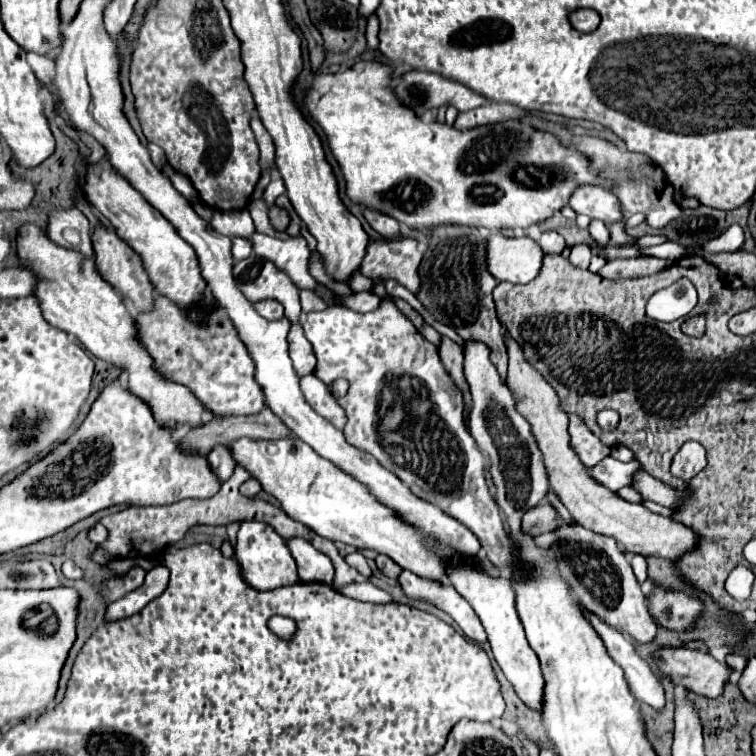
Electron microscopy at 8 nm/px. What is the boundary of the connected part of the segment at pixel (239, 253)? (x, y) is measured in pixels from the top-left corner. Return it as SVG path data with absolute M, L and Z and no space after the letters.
M233 238L233 258L235 258L237 262L243 260L243 258L247 258L251 252L253 252L253 250L251 250L251 244L249 244L247 240L243 240L243 238Z

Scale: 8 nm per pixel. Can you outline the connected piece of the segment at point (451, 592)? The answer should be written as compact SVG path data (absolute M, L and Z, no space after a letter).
M401 572L397 580L407 596L433 604L439 610L447 612L461 626L465 636L469 636L473 642L477 642L477 644L487 642L487 632L485 632L479 616L475 616L475 610L467 604L467 600L463 600L455 592L455 588L451 588L451 584L423 580L419 576L413 576L413 572Z

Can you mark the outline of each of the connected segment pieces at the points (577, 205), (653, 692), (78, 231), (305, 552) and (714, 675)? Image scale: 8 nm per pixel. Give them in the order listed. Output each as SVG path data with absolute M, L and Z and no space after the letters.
M579 186L573 192L569 206L577 214L587 214L591 218L603 220L605 224L615 224L623 220L623 212L617 202L617 196L613 196L613 192L601 186Z
M587 614L587 616L593 628L597 630L597 634L601 636L601 640L605 642L609 656L623 668L633 696L639 702L645 702L653 710L661 712L665 708L665 694L663 694L663 682L657 670L653 670L651 664L637 654L633 642L625 638L619 630L609 628L593 614Z
M67 208L67 210L53 210L49 214L49 224L47 224L47 236L69 250L79 250L85 256L93 256L93 246L91 246L91 224L85 218L85 214L77 208Z
M289 538L287 548L297 562L297 572L301 582L333 582L333 564L321 552L317 552L305 538Z
M663 648L659 656L659 668L669 674L677 686L683 684L699 696L721 696L733 674L733 670L725 662L701 650Z

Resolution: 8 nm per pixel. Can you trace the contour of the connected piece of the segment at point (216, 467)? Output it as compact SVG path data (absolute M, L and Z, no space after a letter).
M217 444L217 448L213 448L213 450L209 452L207 460L209 460L213 472L215 472L221 480L229 478L231 472L233 472L233 468L235 468L235 460L233 460L227 444Z

